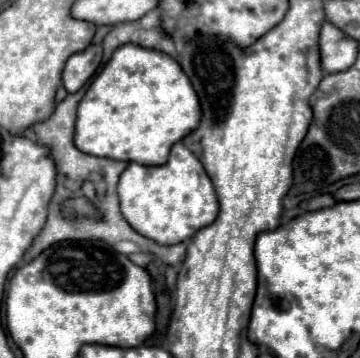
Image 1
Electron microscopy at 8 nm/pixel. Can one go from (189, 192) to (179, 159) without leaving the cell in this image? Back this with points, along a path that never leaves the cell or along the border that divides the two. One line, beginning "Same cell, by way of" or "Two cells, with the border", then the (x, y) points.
Same cell, by way of (181, 176)

